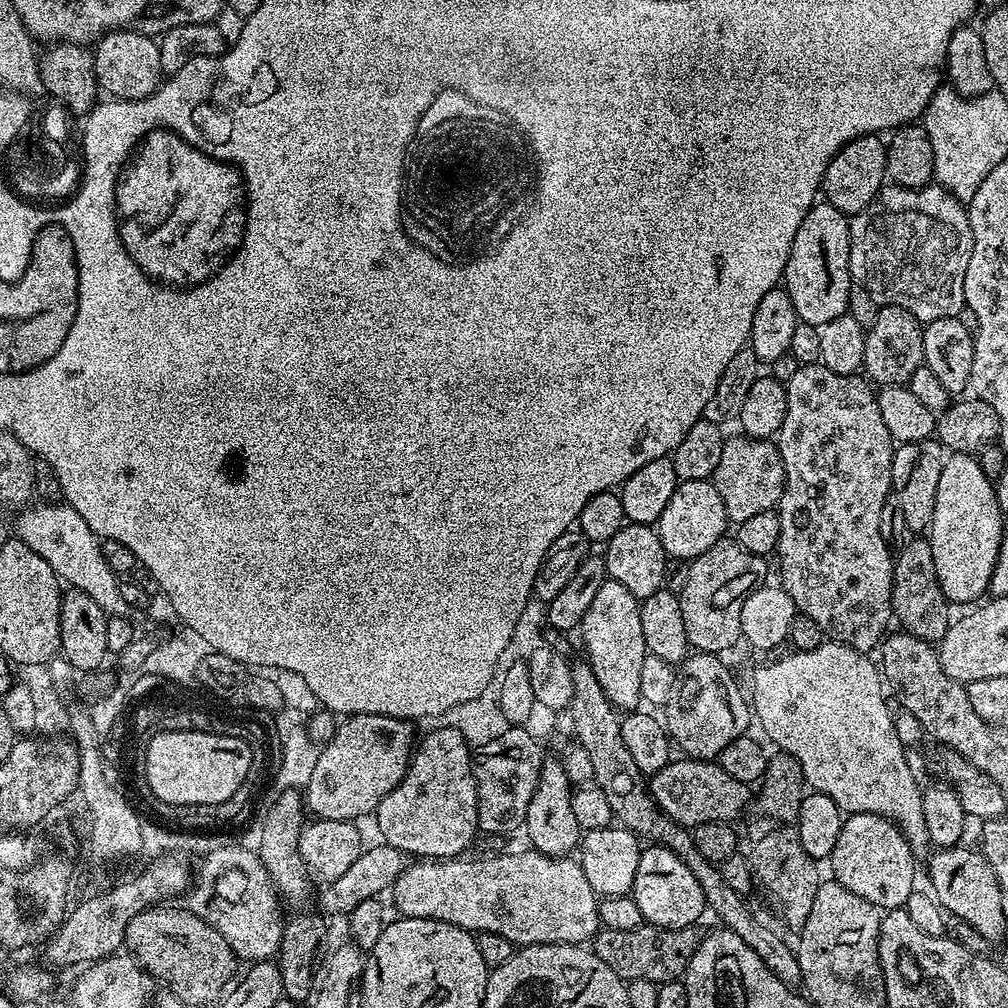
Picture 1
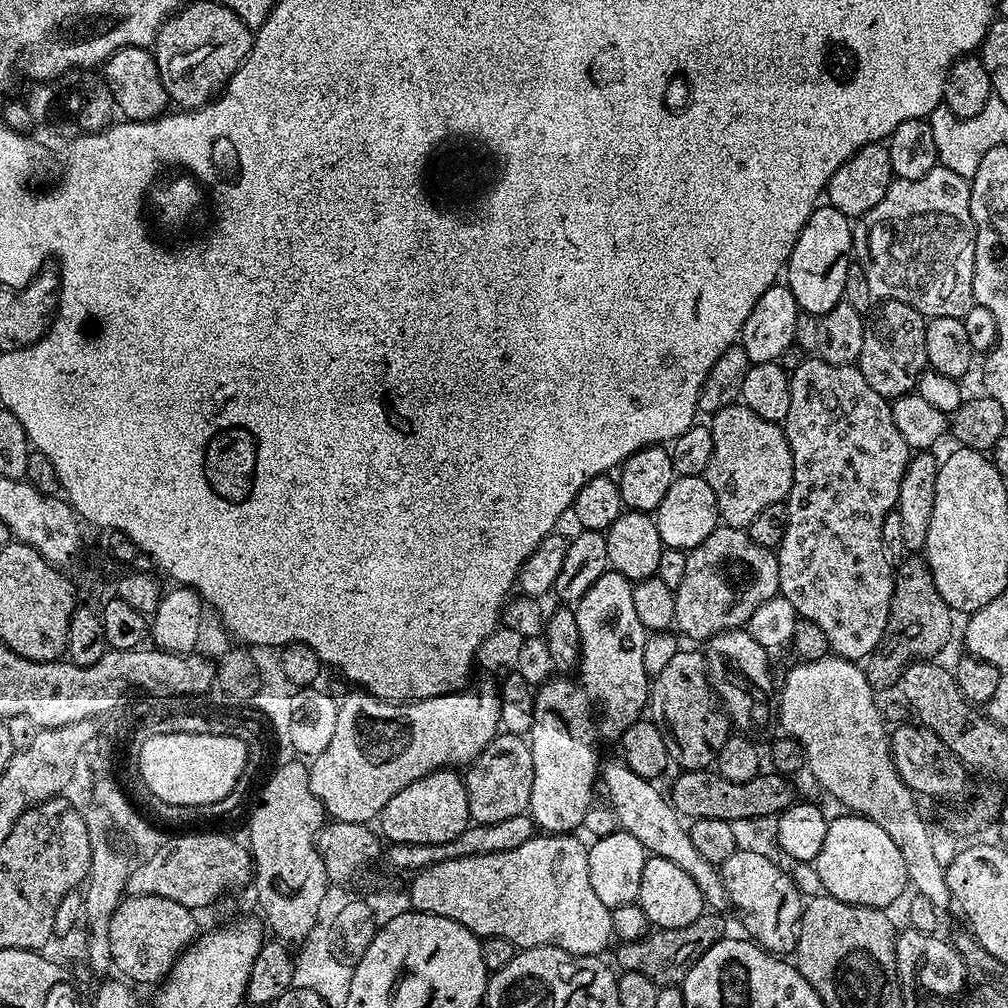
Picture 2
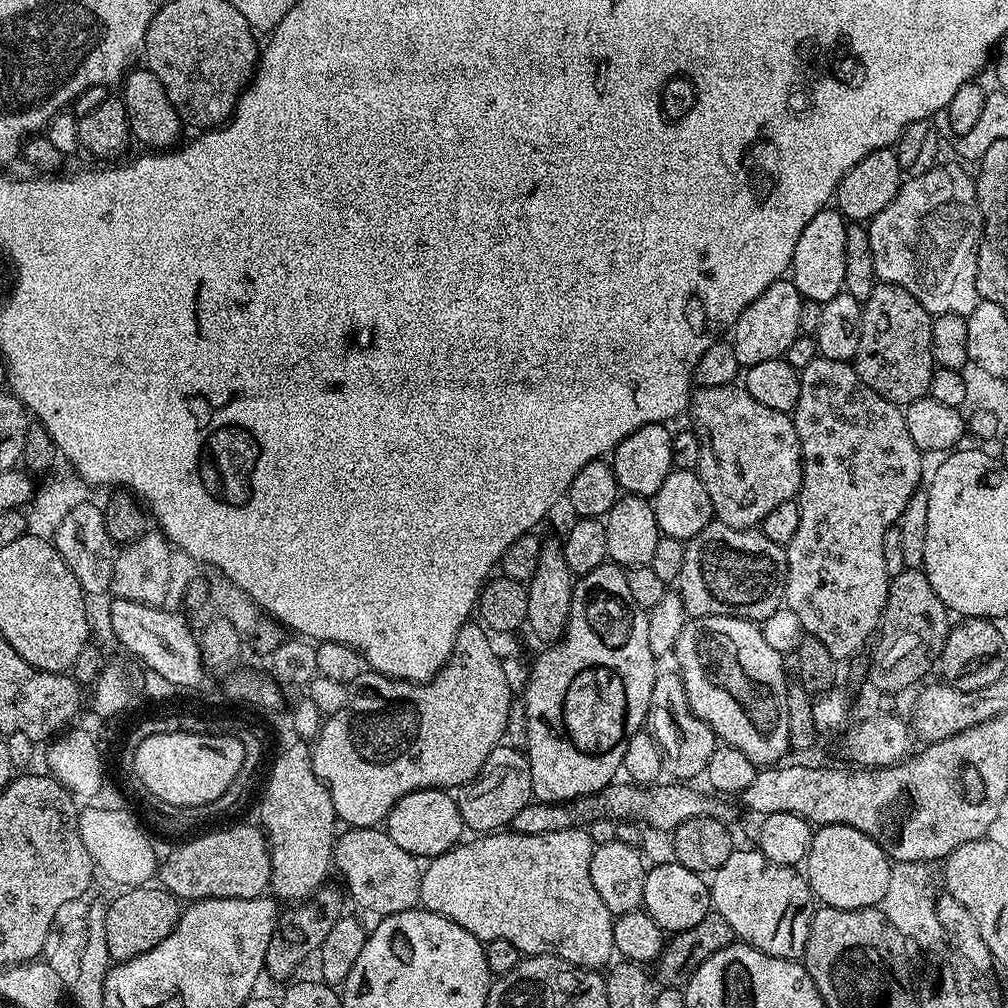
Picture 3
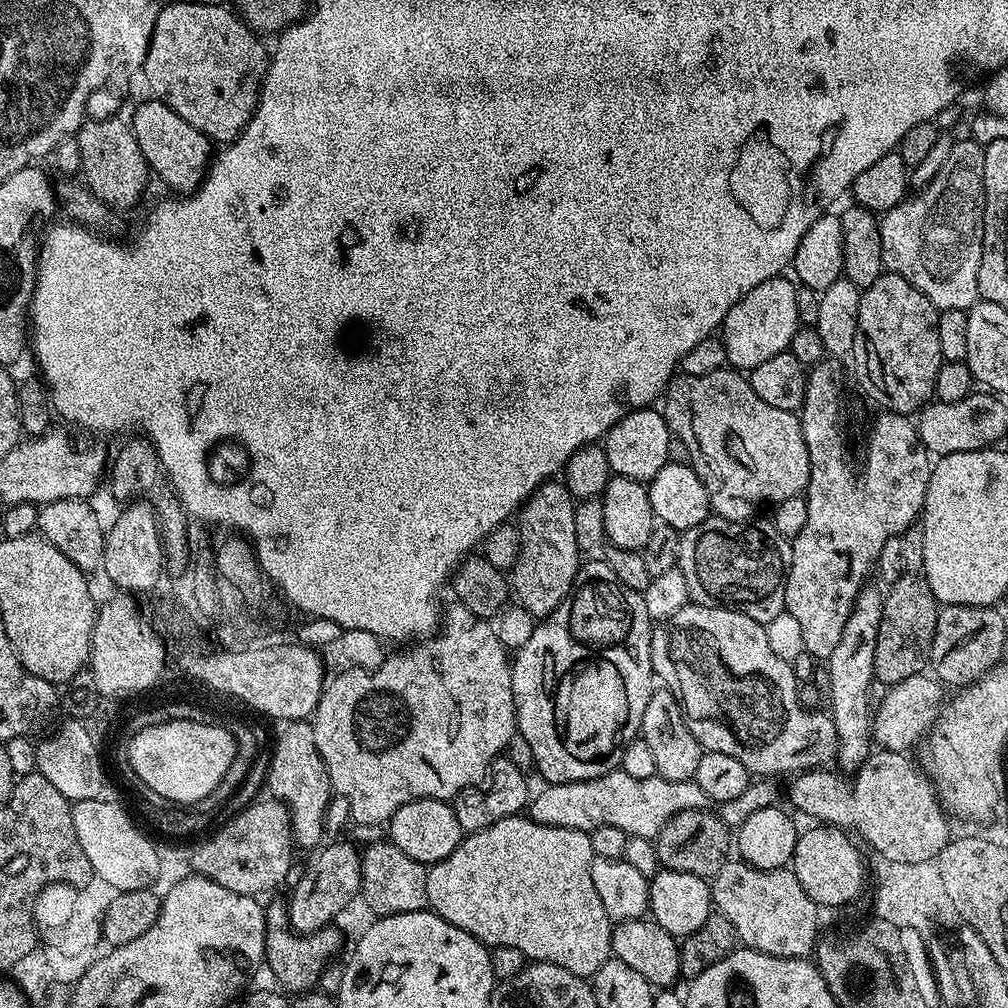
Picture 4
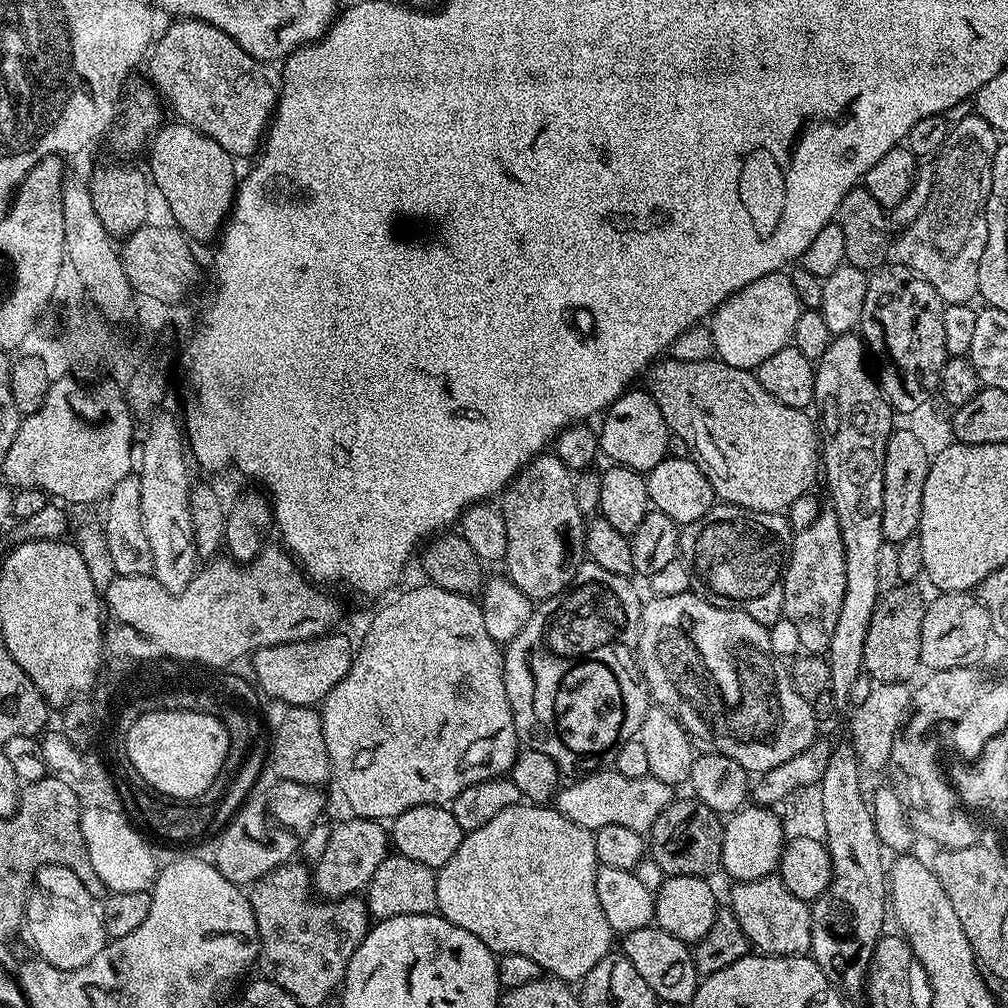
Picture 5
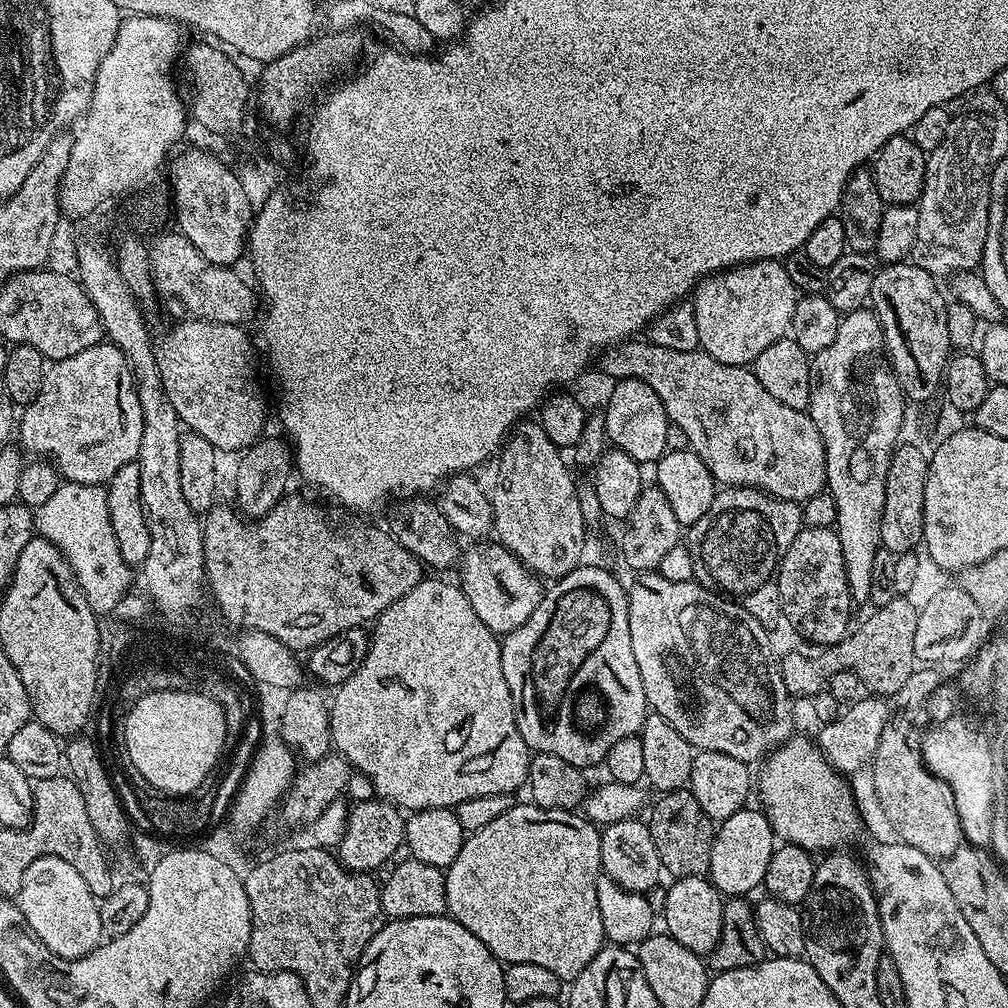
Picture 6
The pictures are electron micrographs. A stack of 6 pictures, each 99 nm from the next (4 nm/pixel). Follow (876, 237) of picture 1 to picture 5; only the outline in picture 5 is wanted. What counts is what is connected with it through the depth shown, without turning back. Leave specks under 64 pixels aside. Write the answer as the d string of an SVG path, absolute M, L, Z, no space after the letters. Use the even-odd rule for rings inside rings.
M977 114L953 123L934 160L933 189L925 209L894 240L895 259L930 282L945 304L967 304L976 296L978 262L986 250L990 162L997 143L998 132Z

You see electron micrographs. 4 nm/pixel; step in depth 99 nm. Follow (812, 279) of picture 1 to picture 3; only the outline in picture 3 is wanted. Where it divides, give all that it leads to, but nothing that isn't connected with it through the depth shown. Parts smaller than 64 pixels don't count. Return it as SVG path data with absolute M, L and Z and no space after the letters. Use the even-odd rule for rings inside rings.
M825 210L814 214L810 222L806 222L806 230L798 238L798 246L794 246L794 258L790 269L792 284L800 292L801 297L825 304L830 298L845 291L844 277L846 269L846 232L848 224L843 216L835 210Z

